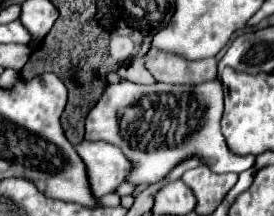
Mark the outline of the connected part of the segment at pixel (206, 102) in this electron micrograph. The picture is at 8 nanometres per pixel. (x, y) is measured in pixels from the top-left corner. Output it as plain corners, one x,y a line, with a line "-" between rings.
218,80
198,86
172,86
162,82
152,86
134,82
108,84
100,102
86,118
86,140
104,140
122,148
136,164
128,176
128,182
136,186
160,182
180,160
192,154
202,156
206,166
216,174
240,174
254,166
254,156
238,156
226,148
220,132
222,110
222,84

